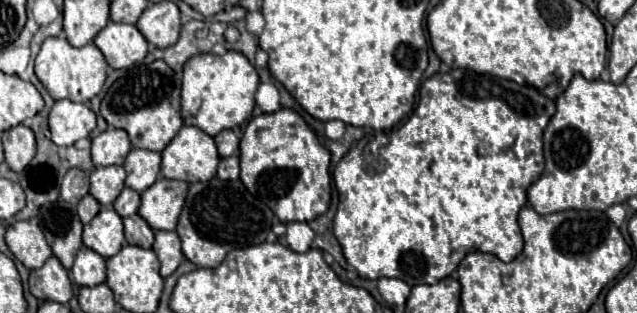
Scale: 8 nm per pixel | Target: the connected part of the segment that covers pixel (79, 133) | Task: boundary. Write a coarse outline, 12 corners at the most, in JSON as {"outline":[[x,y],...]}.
{"outline":[[55,101],[51,141],[67,147],[89,137],[95,113],[85,103]]}

